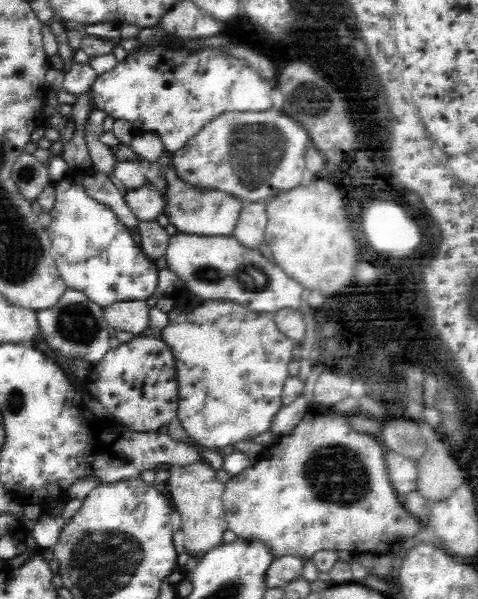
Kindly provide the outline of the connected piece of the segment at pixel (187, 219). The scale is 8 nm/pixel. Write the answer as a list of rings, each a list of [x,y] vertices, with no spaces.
[[[173,159],[166,170],[166,203],[162,214],[179,233],[197,236],[229,236],[237,224],[244,202],[233,195],[215,189],[197,189],[189,183],[183,183],[175,175]]]

